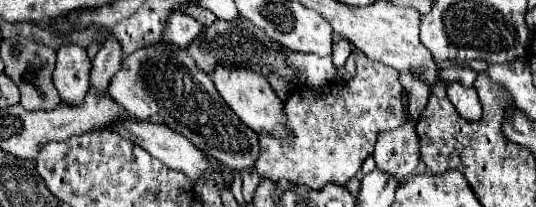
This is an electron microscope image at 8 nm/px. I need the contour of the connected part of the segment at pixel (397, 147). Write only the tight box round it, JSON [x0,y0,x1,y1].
[373,125,419,179]

